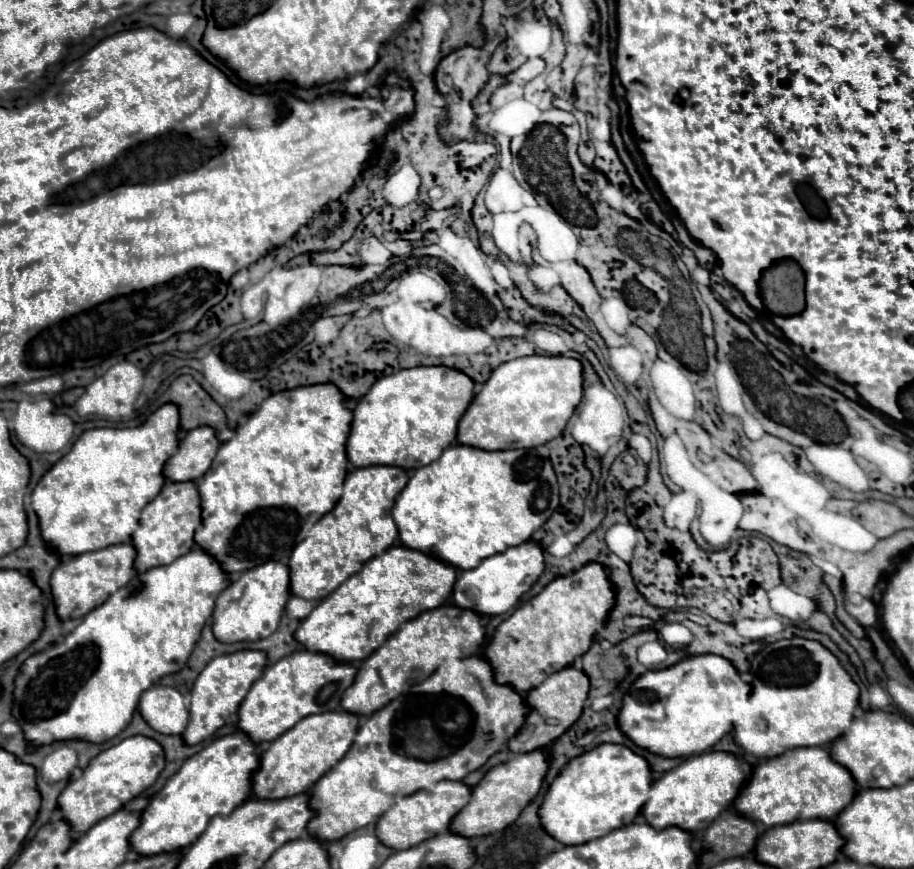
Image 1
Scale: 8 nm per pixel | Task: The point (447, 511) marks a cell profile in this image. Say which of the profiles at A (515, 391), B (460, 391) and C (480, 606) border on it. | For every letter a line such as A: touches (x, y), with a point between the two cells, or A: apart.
A: touches (494, 450)
B: touches (435, 460)
C: touches (493, 554)

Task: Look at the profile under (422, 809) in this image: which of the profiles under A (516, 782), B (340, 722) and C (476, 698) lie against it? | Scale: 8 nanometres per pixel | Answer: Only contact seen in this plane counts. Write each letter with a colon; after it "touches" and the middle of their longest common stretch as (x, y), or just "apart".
A: touches (460, 809)
B: apart
C: touches (450, 780)

